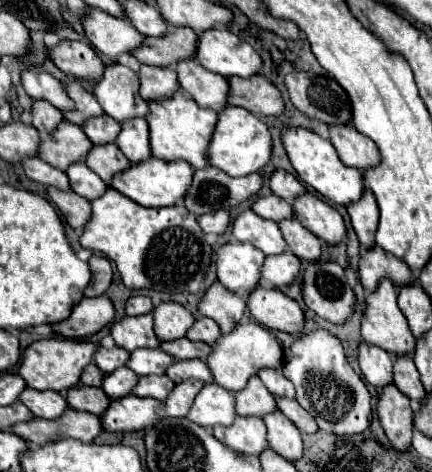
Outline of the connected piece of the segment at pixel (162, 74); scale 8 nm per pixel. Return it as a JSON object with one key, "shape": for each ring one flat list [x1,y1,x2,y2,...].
{"shape":[[141,65,141,97,145,101,161,101,179,91,179,79,173,69]]}

